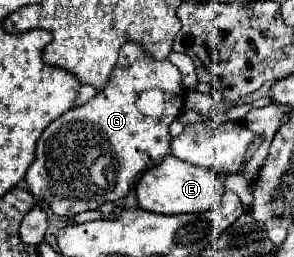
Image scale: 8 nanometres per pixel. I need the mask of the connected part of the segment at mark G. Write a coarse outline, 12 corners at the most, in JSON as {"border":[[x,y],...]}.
{"border":[[127,41],[37,141],[27,189],[71,217],[169,155],[185,89]]}

